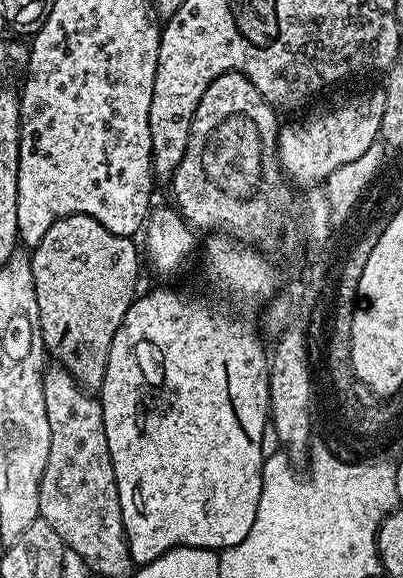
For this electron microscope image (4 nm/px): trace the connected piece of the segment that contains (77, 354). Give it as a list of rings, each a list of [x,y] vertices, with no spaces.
[[[67,216],[46,230],[42,242],[31,249],[30,259],[34,270],[34,290],[38,294],[38,314],[45,353],[51,359],[53,356],[56,359],[53,361],[65,368],[81,388],[99,390],[106,378],[106,362],[110,358],[114,334],[118,334],[118,326],[122,326],[126,310],[130,310],[138,295],[136,283],[140,280],[142,252],[137,241],[131,236],[119,236],[106,230],[102,222],[89,216]]]

